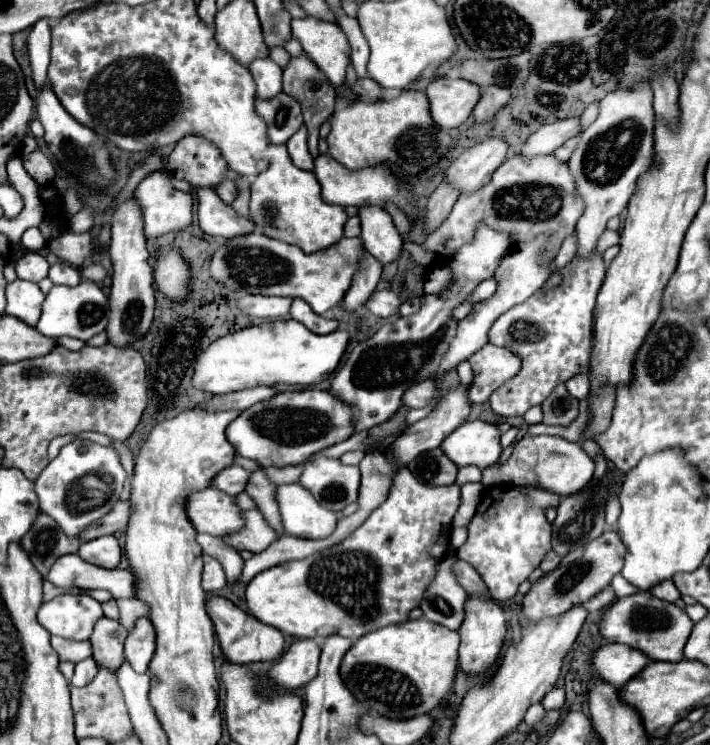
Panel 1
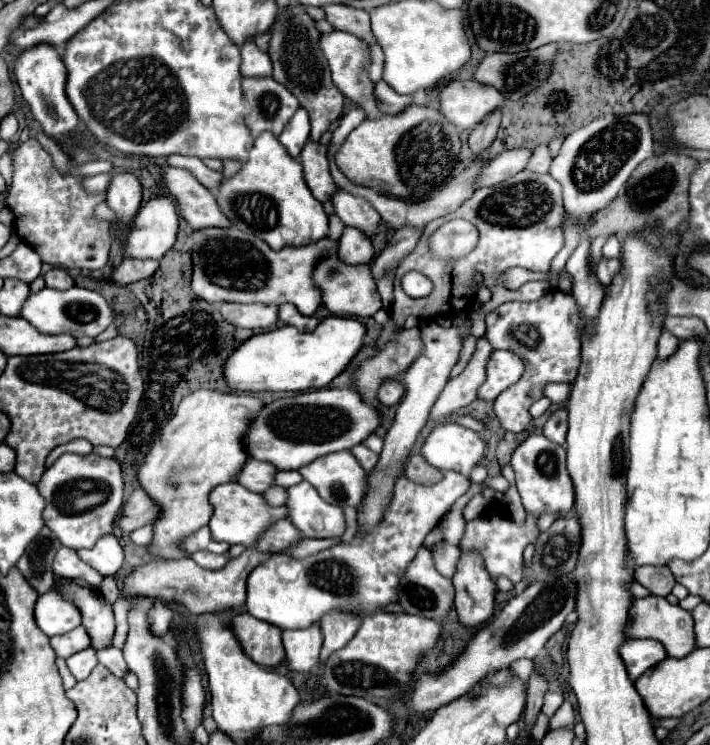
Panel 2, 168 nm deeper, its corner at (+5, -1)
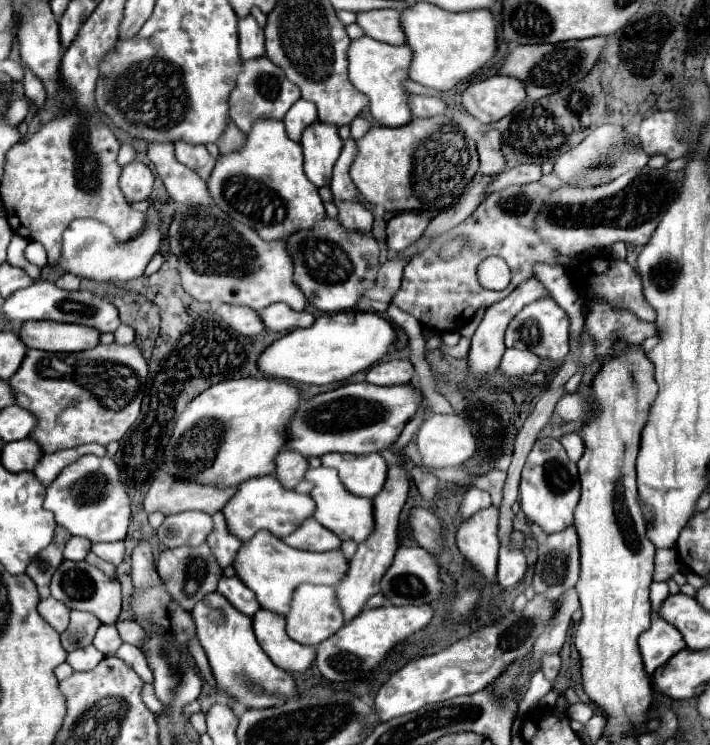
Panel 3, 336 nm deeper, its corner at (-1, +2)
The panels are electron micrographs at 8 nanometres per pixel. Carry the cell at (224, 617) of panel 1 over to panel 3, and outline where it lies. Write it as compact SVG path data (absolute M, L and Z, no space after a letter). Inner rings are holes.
M259 609L253 617L253 629L267 657L285 671L305 671L315 661L315 649L295 643L285 633L285 617Z

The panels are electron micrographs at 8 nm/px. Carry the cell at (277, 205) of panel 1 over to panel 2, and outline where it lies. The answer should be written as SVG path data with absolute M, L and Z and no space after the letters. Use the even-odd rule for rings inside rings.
M259 134L259 138L255 140L255 146L253 146L251 160L247 160L235 176L223 178L223 182L215 190L215 200L221 208L221 212L231 220L233 226L237 226L239 230L245 230L247 234L261 238L273 250L279 250L281 246L313 244L327 236L327 222L329 222L327 214L323 212L321 202L317 202L313 198L311 190L307 188L307 184L303 180L301 164L295 158L289 158L289 152L281 146L281 142L273 134Z

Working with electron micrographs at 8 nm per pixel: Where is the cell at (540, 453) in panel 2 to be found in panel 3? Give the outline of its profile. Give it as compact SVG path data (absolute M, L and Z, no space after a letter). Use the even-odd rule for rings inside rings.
M545 437L537 439L521 473L521 509L527 517L531 517L545 533L563 531L573 523L573 511L579 501L579 477L577 465L563 451L563 445L557 439Z

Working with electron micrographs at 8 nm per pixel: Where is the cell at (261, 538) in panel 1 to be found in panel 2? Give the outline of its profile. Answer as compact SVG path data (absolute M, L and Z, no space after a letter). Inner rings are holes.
M289 518L279 520L277 524L273 524L259 540L257 548L261 552L285 552L287 548L291 548L297 540L301 540L301 532L293 526L293 522L289 522Z

